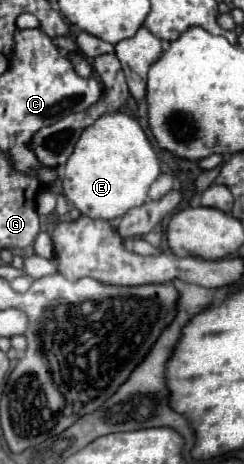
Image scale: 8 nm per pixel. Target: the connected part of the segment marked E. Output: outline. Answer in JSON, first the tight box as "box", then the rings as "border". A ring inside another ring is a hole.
{"box":[64,111,160,220],"border":[[[121,111],[108,112],[88,126],[66,162],[64,196],[84,214],[98,220],[116,220],[130,208],[142,206],[150,184],[160,174],[158,156],[140,124]]]}

